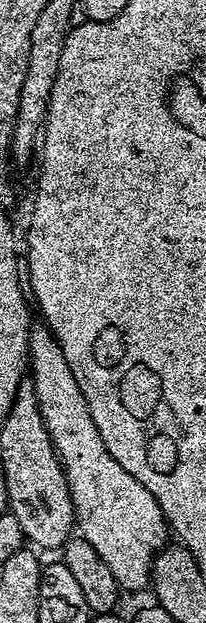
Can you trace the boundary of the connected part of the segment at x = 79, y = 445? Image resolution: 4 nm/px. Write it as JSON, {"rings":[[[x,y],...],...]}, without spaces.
{"rings":[[[45,324],[32,325],[27,345],[29,359],[29,381],[33,384],[37,404],[41,416],[45,420],[45,428],[53,440],[53,448],[57,452],[59,462],[69,484],[69,492],[75,509],[75,525],[78,537],[89,540],[93,544],[97,556],[105,560],[106,566],[113,571],[113,580],[124,591],[148,589],[151,581],[151,570],[155,567],[155,558],[160,550],[169,542],[167,517],[161,512],[157,500],[149,496],[149,488],[145,484],[137,484],[113,456],[109,456],[109,448],[105,448],[105,440],[101,440],[101,432],[97,432],[97,424],[93,424],[93,412],[89,412],[89,404],[85,404],[85,396],[81,396],[81,388],[73,377],[73,368],[69,368],[69,360],[65,360],[65,352],[61,352],[61,344]]]}

